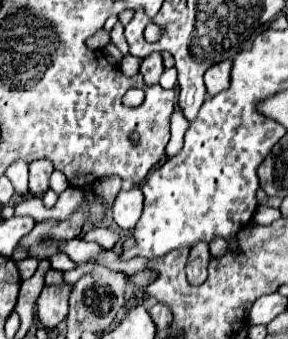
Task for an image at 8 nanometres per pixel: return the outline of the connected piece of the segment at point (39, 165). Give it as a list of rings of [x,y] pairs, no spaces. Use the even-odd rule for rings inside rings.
[[[47,159],[29,164],[29,194],[43,196],[49,189],[51,174],[53,174],[53,164],[49,164]]]

